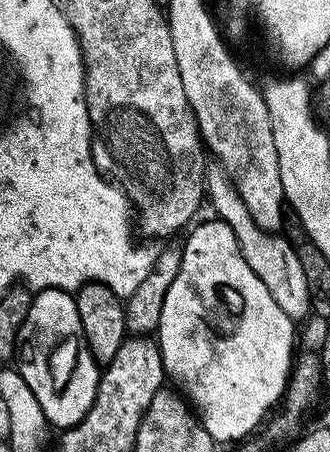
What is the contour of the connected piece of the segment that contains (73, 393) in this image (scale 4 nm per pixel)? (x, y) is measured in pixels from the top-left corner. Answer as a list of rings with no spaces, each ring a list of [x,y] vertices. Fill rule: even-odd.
[[[45,288],[33,295],[30,314],[26,314],[26,322],[22,322],[20,331],[19,360],[20,374],[38,398],[49,425],[63,430],[73,428],[83,420],[96,397],[102,368],[88,349],[72,292]]]

